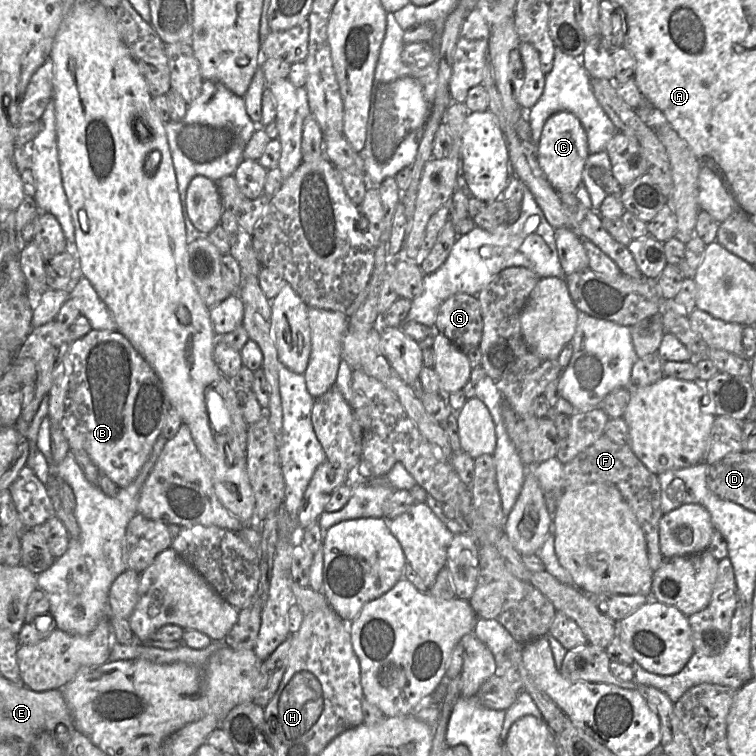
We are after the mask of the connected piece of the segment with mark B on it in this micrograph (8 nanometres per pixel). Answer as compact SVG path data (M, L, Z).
M91 329L67 347L54 371L48 392L48 418L58 425L70 450L83 449L92 462L119 488L127 487L149 458L170 408L170 401L155 370L118 330Z

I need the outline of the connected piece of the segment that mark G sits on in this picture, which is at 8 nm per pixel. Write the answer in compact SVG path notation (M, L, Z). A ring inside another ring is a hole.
M457 293L446 299L438 309L434 329L465 353L479 346L483 320L477 296Z

